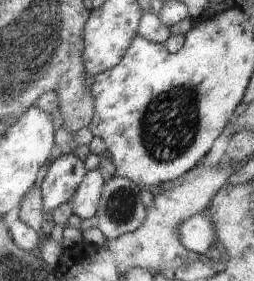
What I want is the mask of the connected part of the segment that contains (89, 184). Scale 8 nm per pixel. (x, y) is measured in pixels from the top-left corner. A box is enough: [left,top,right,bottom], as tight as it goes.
[69,169,106,221]

